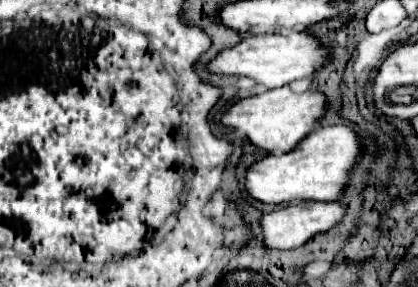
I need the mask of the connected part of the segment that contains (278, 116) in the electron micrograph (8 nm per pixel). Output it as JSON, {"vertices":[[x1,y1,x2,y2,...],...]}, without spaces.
{"vertices":[[279,87,239,101,227,115,223,115,223,125,245,135,253,145,263,147,269,153,287,153,321,125,325,109,327,99,321,91,295,93,289,87]]}

